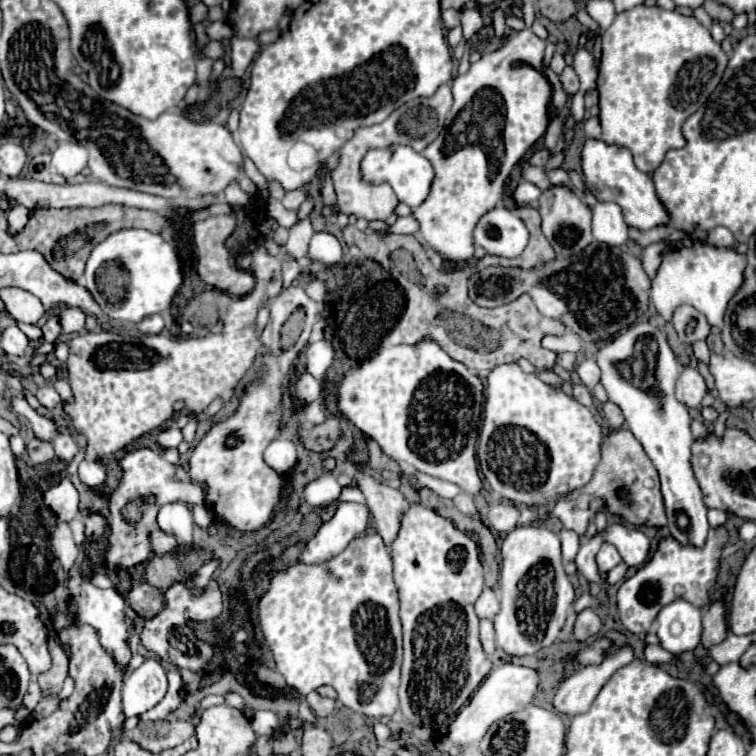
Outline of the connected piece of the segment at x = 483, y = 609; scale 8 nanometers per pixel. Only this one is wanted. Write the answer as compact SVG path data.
M486 588L486 592L476 602L476 614L478 618L494 618L498 614L498 598L492 590Z

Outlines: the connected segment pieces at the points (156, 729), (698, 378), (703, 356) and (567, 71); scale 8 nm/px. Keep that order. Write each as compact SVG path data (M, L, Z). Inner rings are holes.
M138 722L138 726L130 732L130 740L148 752L162 752L166 748L174 748L194 736L192 722Z
M684 366L676 380L676 398L690 408L698 408L706 392L708 388L702 374L692 366Z
M696 342L696 344L692 344L692 348L694 348L694 356L696 356L698 362L710 364L710 356L712 356L712 352L710 352L710 348L708 348L706 342Z
M566 66L566 68L564 68L560 80L562 80L562 88L564 88L564 92L566 92L568 96L574 96L574 94L580 90L580 80L578 80L578 74L574 72L572 66Z

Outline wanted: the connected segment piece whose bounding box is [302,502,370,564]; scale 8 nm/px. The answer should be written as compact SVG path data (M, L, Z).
M344 502L336 510L330 522L324 522L316 536L306 544L302 560L308 564L318 564L340 554L352 538L356 538L370 522L370 510L366 504Z

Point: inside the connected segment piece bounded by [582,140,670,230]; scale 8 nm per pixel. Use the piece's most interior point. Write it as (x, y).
(610, 172)

